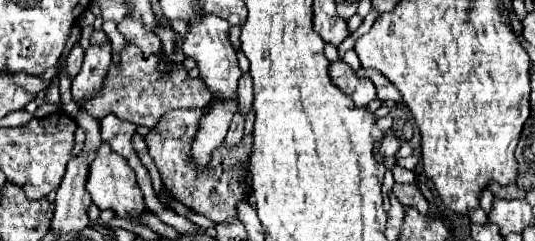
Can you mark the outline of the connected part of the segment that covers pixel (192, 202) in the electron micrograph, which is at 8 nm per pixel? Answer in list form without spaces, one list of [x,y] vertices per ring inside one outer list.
[[[177,109],[163,115],[155,129],[147,135],[147,151],[153,157],[163,185],[169,187],[169,193],[187,205],[191,211],[209,217],[215,223],[225,223],[227,219],[237,217],[237,203],[243,195],[251,193],[251,187],[247,179],[241,179],[249,173],[249,157],[253,153],[253,135],[243,135],[243,139],[231,147],[223,143],[217,147],[217,151],[211,155],[211,161],[207,167],[199,167],[193,163],[191,155],[191,143],[195,139],[195,133],[199,129],[199,121],[205,115],[205,109]]]

